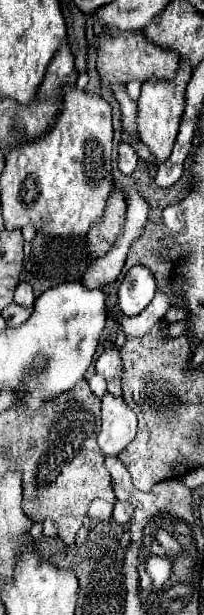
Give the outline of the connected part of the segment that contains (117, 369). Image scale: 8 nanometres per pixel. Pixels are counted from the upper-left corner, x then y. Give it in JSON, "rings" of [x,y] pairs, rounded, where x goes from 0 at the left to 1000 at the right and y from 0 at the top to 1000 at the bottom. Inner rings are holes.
{"rings":[[[569,564],[510,571],[480,587],[471,587],[471,607],[490,607],[520,620],[549,616],[598,616],[598,584],[588,584],[588,571]]]}

